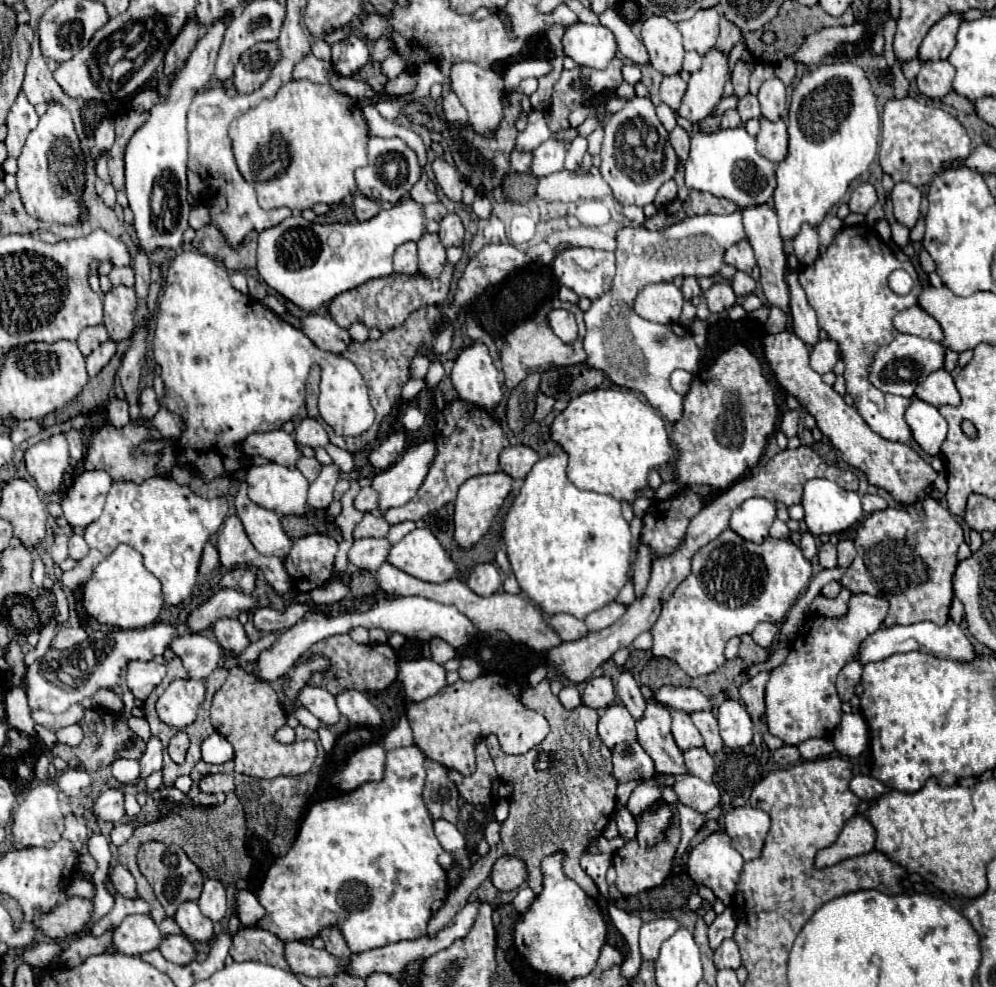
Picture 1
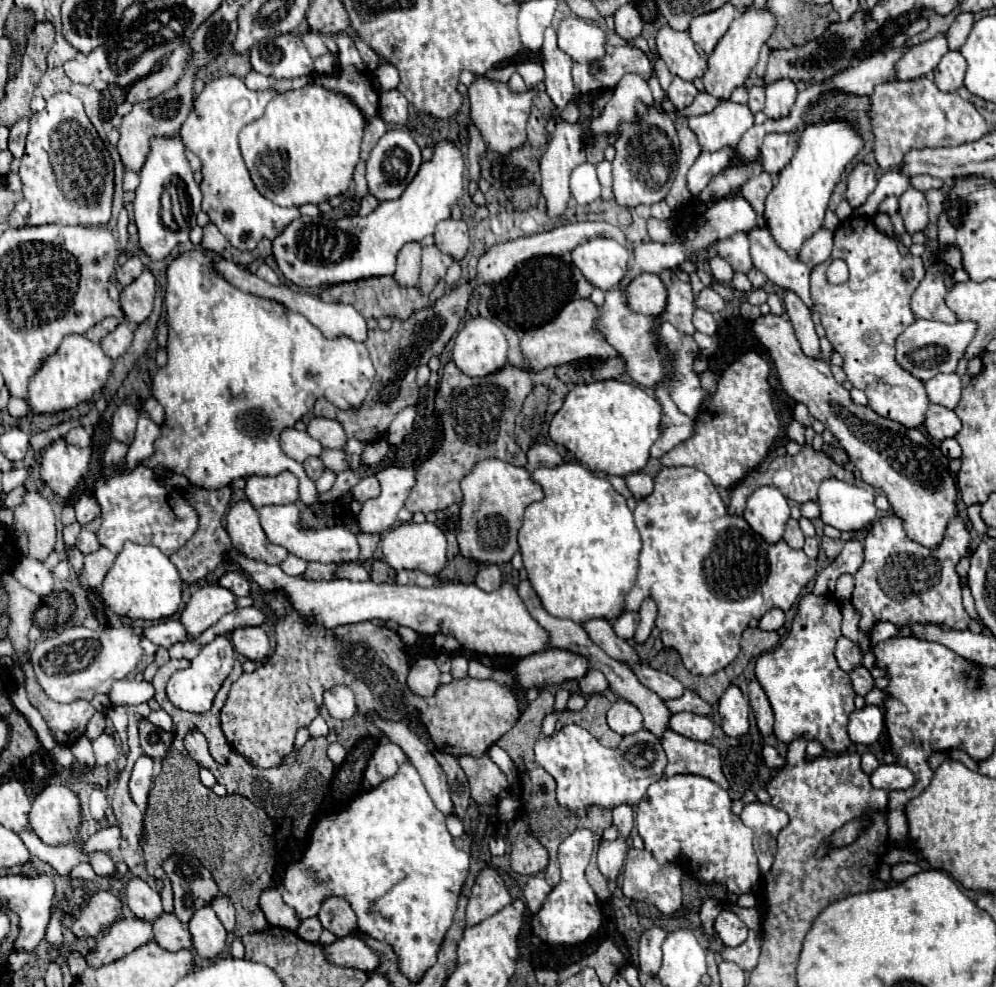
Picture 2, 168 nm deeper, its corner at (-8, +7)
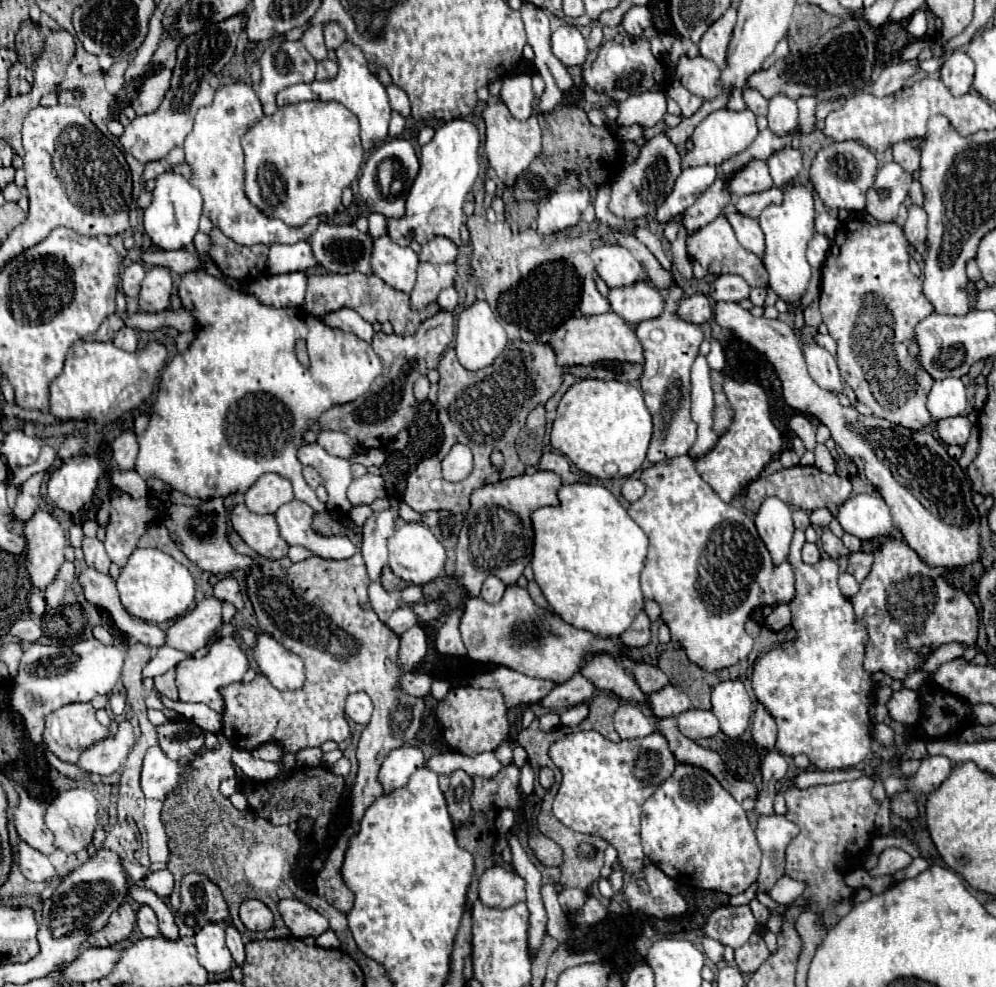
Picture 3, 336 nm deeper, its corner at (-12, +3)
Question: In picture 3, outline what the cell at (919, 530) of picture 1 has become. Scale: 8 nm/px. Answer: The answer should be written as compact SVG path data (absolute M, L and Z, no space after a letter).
M895 537L885 539L885 543L873 553L873 557L875 561L871 573L861 583L859 593L851 597L855 617L867 629L865 659L863 659L865 673L871 675L875 671L883 671L891 679L903 679L915 671L915 665L923 663L923 659L915 653L915 649L919 649L921 645L931 645L935 649L953 641L965 643L969 647L975 645L977 629L979 629L977 611L971 599L967 597L967 593L949 581L949 577L955 573L953 569L929 567L903 539L895 539Z

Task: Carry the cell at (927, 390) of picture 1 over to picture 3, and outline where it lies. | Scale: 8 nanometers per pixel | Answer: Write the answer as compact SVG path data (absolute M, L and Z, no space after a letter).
M955 377L935 381L927 397L927 409L933 419L963 415L967 411L967 393L963 381Z

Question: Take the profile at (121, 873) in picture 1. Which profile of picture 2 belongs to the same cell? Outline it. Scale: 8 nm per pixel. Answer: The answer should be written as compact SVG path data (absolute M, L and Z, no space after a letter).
M131 877L125 887L125 897L127 897L129 909L137 919L155 921L163 913L159 893L151 885L147 885L143 879Z

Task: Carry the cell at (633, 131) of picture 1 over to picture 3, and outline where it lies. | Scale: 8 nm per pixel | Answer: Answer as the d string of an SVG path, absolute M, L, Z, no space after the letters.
M659 133L641 147L635 163L625 165L625 169L615 177L609 209L617 217L623 217L627 221L649 215L667 199L679 175L681 175L681 155L677 153L677 147L669 137L665 133Z

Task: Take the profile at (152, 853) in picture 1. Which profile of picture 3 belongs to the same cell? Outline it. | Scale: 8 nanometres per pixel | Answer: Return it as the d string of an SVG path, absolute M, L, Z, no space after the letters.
M187 873L181 879L181 907L175 913L177 927L183 937L193 937L201 925L209 921L225 921L229 917L219 887L203 873Z

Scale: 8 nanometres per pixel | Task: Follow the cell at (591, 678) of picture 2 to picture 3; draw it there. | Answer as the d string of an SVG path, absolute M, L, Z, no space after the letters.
M575 673L569 681L555 685L555 689L541 699L541 705L549 709L567 709L579 703L587 703L595 693L593 681L583 677L581 673Z

